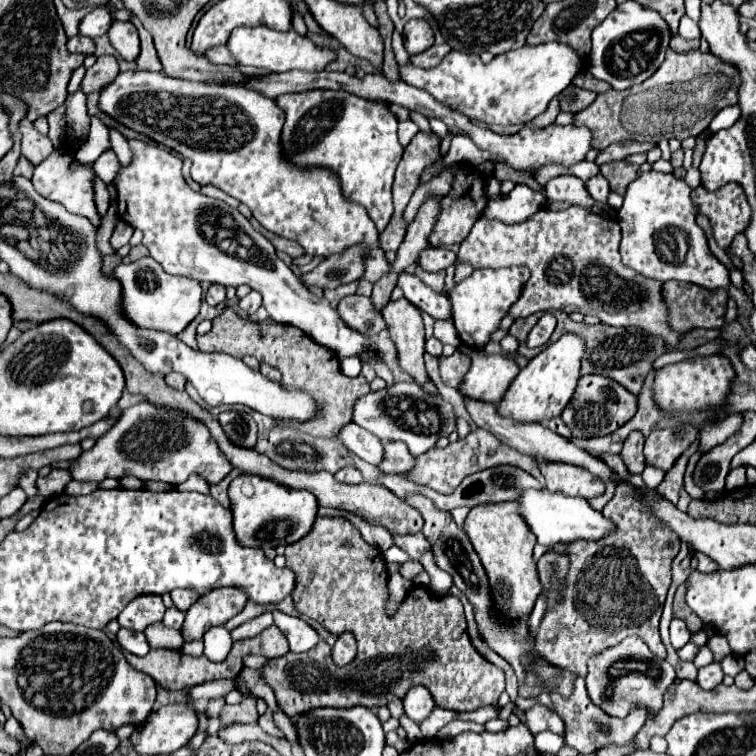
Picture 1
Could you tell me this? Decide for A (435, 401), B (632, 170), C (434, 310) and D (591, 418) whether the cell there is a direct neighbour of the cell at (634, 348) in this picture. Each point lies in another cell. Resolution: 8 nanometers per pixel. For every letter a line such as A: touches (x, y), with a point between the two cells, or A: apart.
A: apart
B: apart
C: apart
D: touches (612, 379)

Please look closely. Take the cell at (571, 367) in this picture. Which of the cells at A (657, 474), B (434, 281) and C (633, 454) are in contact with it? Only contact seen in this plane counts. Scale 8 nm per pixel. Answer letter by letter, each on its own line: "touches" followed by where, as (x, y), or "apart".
A: apart
B: apart
C: apart

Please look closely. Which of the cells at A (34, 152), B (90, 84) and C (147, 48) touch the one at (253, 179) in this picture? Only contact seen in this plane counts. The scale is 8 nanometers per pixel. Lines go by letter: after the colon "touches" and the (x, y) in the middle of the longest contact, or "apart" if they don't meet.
A: apart
B: touches (110, 82)
C: touches (150, 70)

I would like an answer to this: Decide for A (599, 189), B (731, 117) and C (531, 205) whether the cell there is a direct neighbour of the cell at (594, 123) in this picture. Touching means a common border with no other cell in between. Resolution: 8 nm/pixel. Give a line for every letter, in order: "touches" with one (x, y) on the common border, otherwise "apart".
A: apart
B: touches (718, 112)
C: apart

